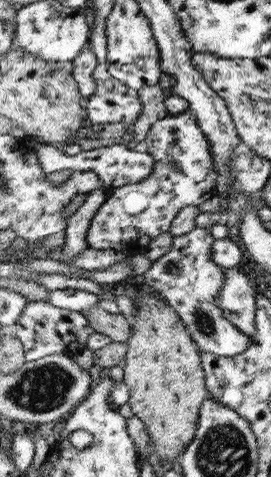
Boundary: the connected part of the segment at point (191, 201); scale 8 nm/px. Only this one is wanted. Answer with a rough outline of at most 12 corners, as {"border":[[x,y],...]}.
{"border":[[191,109],[158,120],[142,182],[112,190],[89,247],[145,255],[216,196]]}

